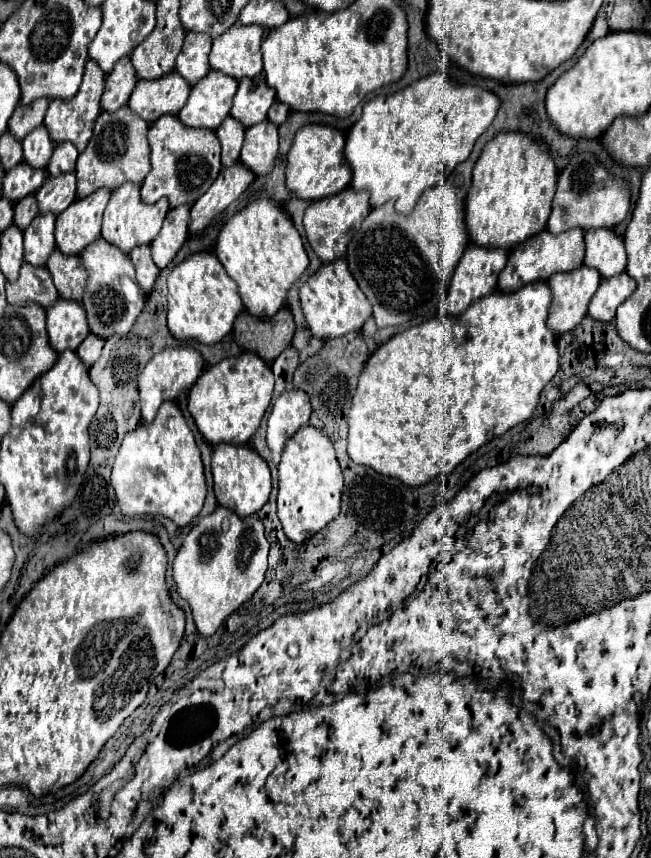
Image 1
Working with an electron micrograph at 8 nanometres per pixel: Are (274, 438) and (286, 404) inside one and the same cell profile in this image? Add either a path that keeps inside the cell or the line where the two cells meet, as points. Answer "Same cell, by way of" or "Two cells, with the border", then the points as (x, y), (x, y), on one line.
Same cell, by way of (276, 421)

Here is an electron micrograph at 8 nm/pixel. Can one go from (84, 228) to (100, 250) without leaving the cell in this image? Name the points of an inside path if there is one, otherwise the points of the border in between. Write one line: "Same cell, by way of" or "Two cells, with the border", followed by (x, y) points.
Two cells, with the border (80, 255), (90, 244), (93, 244), (99, 237), (101, 237)

